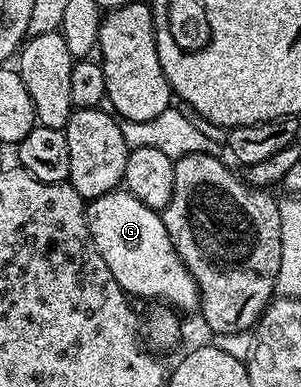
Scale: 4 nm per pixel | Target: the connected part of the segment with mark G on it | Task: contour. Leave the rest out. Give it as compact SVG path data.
M118 189L98 199L90 199L85 209L85 220L91 241L95 249L99 249L99 257L107 261L111 277L119 281L126 295L158 299L158 304L178 313L196 312L200 308L201 294L197 282L195 277L191 277L187 265L183 265L179 253L175 253L175 245L171 245L164 218L143 205L139 197Z

